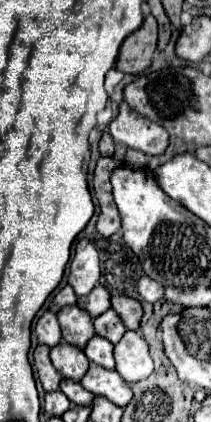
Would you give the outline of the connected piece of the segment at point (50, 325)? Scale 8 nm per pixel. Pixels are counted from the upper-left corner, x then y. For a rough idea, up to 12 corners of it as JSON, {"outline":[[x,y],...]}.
{"outline":[[50,311],[38,319],[38,341],[54,347],[62,341],[58,319]]}

